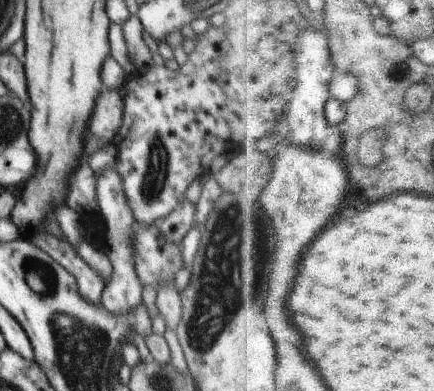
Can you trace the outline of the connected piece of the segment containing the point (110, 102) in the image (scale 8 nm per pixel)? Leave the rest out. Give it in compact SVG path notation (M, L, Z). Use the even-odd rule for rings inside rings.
M104 92L98 98L98 104L94 108L94 116L90 120L90 132L96 138L112 142L116 140L117 132L123 119L123 98L118 92Z

